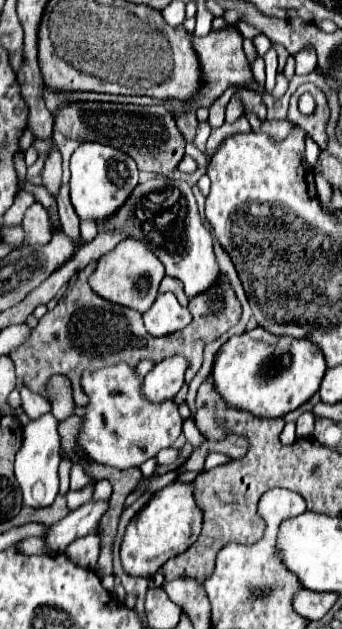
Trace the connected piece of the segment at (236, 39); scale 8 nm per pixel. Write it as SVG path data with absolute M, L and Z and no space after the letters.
M228 24L222 30L212 30L208 36L194 40L196 54L200 54L200 62L202 62L202 70L204 70L206 78L204 78L204 90L200 90L200 98L194 98L192 102L188 102L192 108L198 108L198 106L208 108L212 104L212 100L216 100L228 86L238 84L238 82L246 84L246 82L254 80L254 76L250 72L250 64L242 50L242 42L244 42L244 36L236 28L236 24Z

